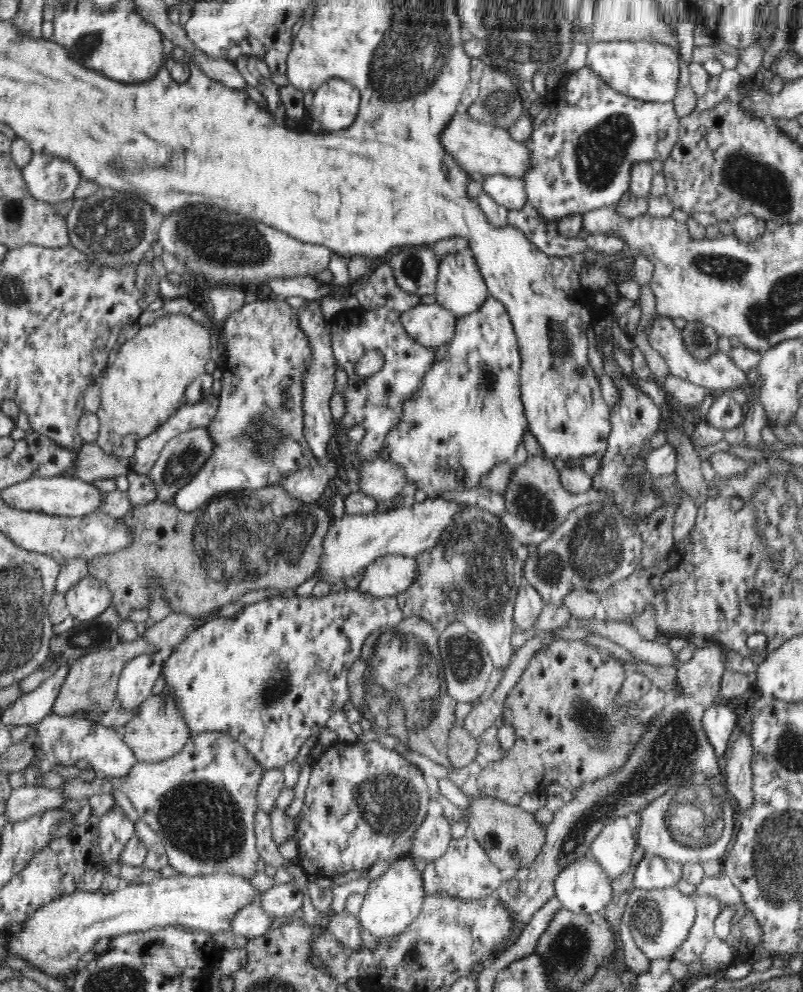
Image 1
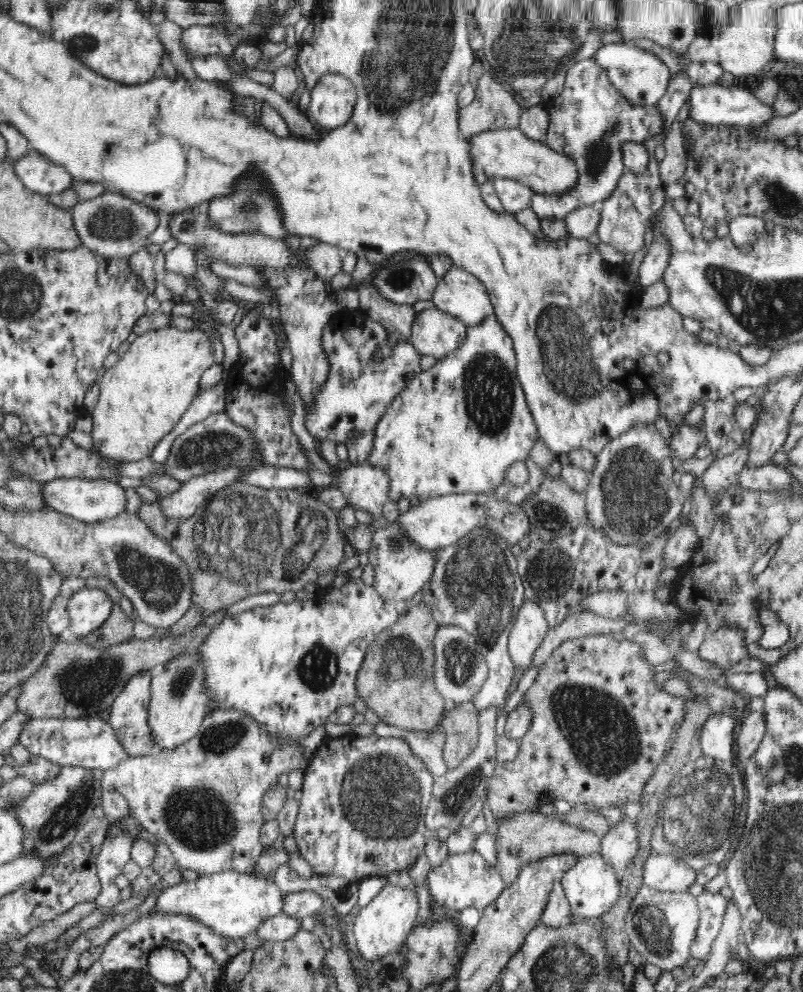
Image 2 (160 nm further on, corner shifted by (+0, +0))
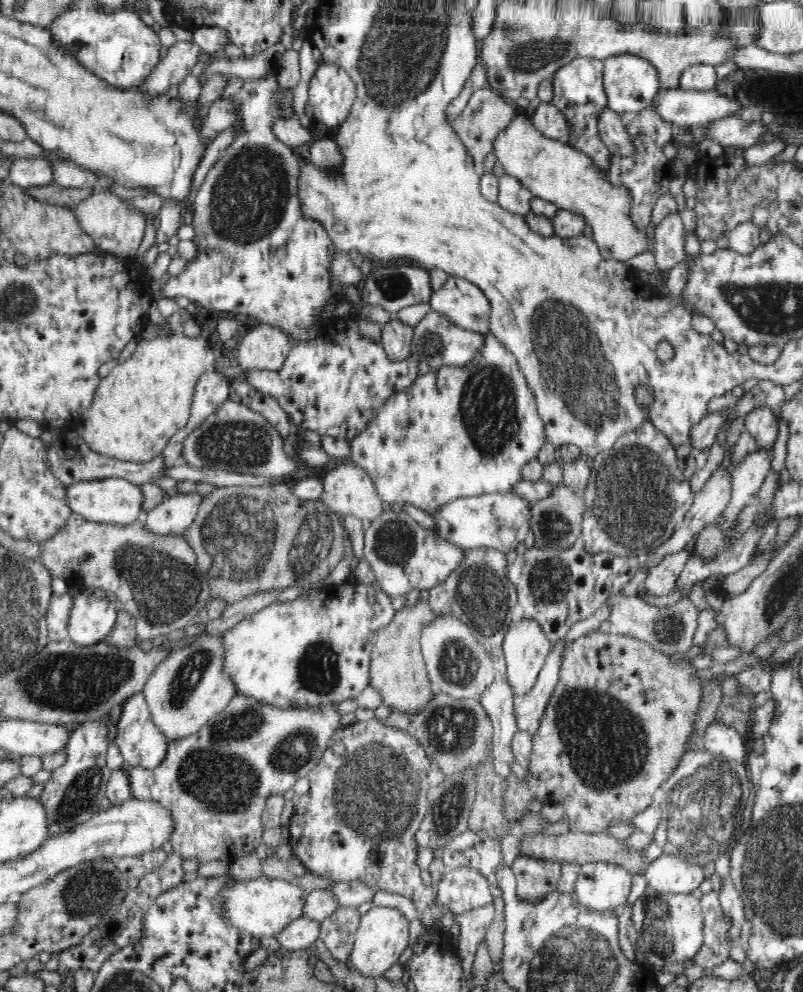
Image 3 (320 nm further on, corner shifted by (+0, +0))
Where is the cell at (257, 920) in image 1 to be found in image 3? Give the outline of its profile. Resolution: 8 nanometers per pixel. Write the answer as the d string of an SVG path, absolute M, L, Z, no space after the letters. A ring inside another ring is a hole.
M302 917L293 921L282 933L276 934L276 938L287 950L302 950L314 945L320 936L320 928L318 921Z

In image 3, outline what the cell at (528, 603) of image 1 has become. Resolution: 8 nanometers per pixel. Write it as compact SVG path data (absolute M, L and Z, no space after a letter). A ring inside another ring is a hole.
M523 617L518 622L513 622L505 632L503 640L503 656L506 663L508 684L511 686L514 696L522 696L532 690L532 686L538 680L538 674L544 666L552 642L547 638L539 622L533 618Z

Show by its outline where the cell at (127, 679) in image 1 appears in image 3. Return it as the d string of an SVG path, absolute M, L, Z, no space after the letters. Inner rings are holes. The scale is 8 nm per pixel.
M138 692L138 694L134 693L134 696L130 696L123 706L117 723L117 737L114 742L119 747L124 758L124 764L146 770L158 768L158 764L162 764L162 760L166 758L169 741L166 735L158 730L151 718L151 712L143 693Z

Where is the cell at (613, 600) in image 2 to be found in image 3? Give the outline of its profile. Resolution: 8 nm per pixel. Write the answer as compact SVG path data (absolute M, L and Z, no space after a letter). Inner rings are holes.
M622 591L612 594L604 604L611 606L609 616L610 622L618 628L622 634L647 639L654 650L666 652L667 654L685 653L693 648L692 640L698 628L698 607L696 607L688 596L677 601L669 607L656 607L645 603L638 597L623 595Z

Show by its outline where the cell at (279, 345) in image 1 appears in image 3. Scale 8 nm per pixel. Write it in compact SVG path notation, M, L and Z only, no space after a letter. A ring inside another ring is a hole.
M197 492L168 497L146 512L146 518L142 520L143 524L155 535L180 537L196 519L202 500Z

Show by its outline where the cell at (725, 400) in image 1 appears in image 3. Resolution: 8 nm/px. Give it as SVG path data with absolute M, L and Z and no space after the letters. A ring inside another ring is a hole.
M768 407L761 411L752 411L744 416L744 429L748 431L761 446L772 445L779 436L780 417Z

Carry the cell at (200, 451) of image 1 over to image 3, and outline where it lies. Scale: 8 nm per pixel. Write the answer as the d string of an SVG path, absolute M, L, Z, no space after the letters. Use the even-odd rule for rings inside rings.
M229 399L186 438L181 458L196 468L234 471L270 479L294 475L298 462L284 452L284 439L262 413Z

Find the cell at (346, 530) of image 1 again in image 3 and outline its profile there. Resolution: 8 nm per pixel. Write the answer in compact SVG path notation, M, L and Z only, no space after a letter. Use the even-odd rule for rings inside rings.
M512 491L460 498L432 514L436 521L433 532L464 551L485 546L506 554L530 532L531 508L531 502Z

